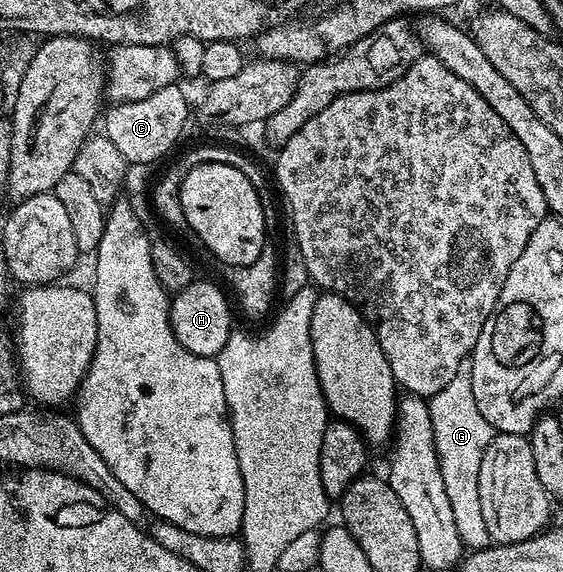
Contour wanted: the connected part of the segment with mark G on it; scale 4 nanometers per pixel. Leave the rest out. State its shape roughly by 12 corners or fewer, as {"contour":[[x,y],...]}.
{"contour":[[469,362],[428,402],[440,477],[467,548],[492,540],[480,461],[496,432]]}

